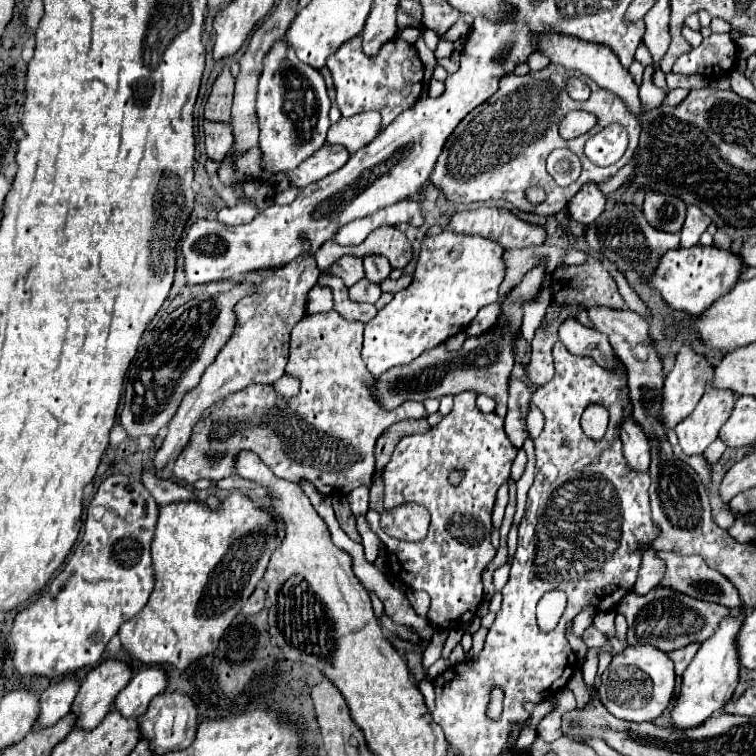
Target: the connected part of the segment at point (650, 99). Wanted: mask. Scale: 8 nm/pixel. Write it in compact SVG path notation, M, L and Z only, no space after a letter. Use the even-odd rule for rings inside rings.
M647 67L645 75L643 75L643 85L639 89L639 99L641 99L641 111L649 111L655 109L663 103L663 91L656 85L653 85L652 74L654 69Z

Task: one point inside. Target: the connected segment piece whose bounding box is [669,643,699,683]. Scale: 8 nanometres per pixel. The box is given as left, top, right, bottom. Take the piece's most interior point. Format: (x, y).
(681, 657)

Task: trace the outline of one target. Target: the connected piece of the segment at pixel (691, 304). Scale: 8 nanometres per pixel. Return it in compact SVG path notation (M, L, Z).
M693 245L689 249L671 249L669 253L663 253L657 271L651 273L651 277L645 279L645 285L659 291L663 301L675 309L685 311L689 315L701 315L711 303L715 303L721 295L729 293L729 289L735 287L739 281L739 271L743 269L743 261L739 255L733 255L731 251L723 251L717 247L703 247Z

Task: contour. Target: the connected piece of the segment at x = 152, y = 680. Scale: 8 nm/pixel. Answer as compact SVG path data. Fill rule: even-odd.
M149 667L139 671L131 683L117 695L115 707L121 711L125 717L141 717L149 701L159 695L167 687L167 675L159 667Z

